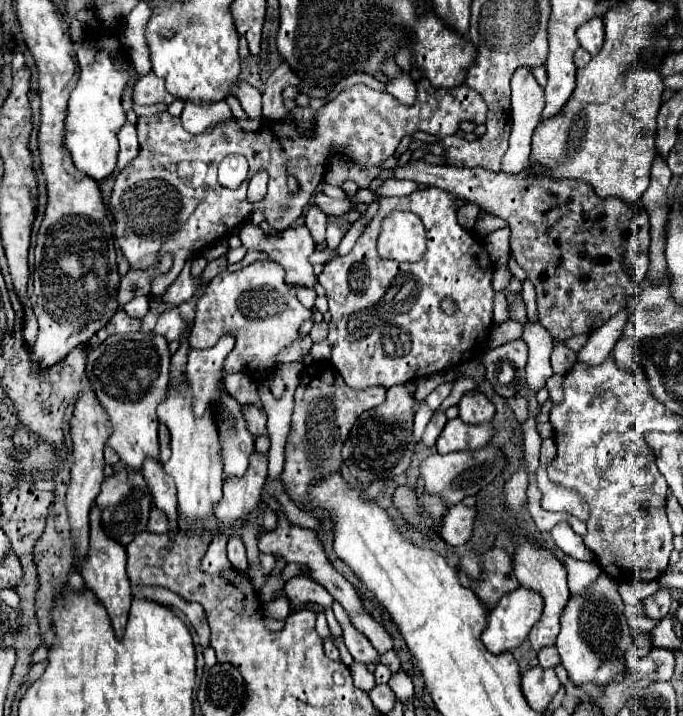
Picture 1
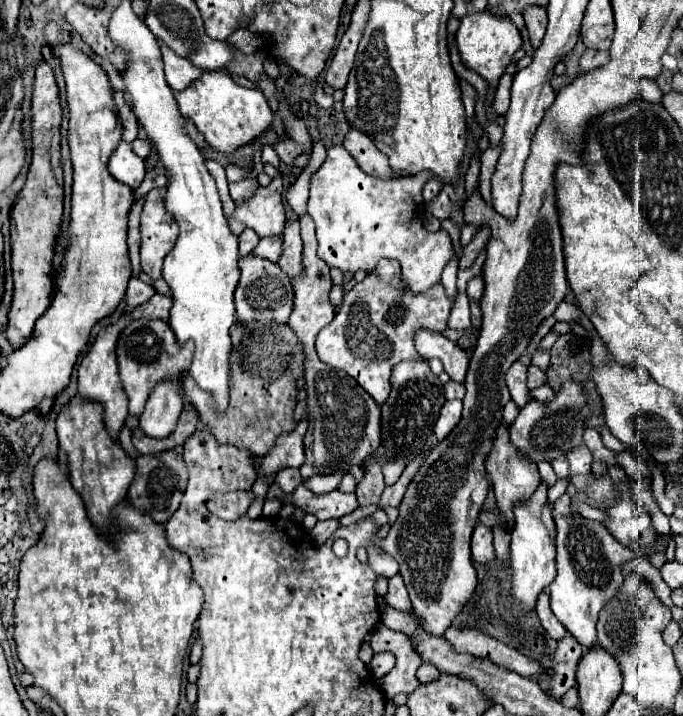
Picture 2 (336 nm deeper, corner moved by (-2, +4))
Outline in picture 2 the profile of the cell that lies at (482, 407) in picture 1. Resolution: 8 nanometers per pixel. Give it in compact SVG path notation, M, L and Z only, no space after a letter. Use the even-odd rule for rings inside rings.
M419 329L419 333L415 333L415 349L423 359L431 359L431 357L441 359L449 377L453 381L463 383L463 377L465 377L467 365L469 365L469 357L453 341L439 335L437 331Z

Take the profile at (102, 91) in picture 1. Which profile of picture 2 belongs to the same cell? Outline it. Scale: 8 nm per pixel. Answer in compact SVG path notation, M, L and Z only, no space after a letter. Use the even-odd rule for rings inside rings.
M121 141L109 159L109 171L117 181L129 185L131 189L137 189L147 169L145 169L145 161L133 153L131 145Z

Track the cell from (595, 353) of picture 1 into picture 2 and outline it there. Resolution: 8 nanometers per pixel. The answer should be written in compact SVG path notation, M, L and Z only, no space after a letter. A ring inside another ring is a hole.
M459 399L447 401L447 403L443 405L443 409L441 409L441 415L439 415L435 427L433 427L435 437L437 437L439 441L445 439L445 437L453 431L453 427L459 423L459 419L461 419L461 401L459 401Z

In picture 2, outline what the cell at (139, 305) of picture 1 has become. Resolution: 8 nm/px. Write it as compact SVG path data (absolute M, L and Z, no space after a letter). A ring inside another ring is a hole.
M131 277L129 289L127 289L127 295L125 295L125 301L127 301L127 307L129 307L129 309L135 309L135 307L147 303L153 295L155 295L153 285L147 285L147 283L143 283L141 279Z

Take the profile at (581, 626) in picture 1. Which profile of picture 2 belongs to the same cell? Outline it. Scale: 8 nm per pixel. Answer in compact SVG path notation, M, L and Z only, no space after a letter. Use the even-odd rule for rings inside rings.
M565 493L553 505L553 519L557 527L557 577L549 585L551 609L565 629L577 637L577 641L591 649L597 643L597 615L603 605L615 597L623 583L621 565L635 559L637 553L627 549L599 521L589 521L571 509L571 497Z

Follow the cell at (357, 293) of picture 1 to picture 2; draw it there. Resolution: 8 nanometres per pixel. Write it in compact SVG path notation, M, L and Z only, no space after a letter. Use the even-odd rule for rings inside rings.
M383 259L379 269L369 273L363 283L357 283L343 297L343 305L335 313L333 321L319 331L319 359L349 373L375 399L377 405L383 405L391 391L389 375L393 365L403 359L417 357L413 345L415 331L421 327L433 331L447 329L451 307L453 301L447 299L441 283L419 295L407 293L407 289L403 289L399 263Z

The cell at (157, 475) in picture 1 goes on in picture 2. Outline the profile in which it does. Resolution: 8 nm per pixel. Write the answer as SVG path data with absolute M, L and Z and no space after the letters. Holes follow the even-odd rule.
M179 379L159 381L147 399L145 411L141 413L141 429L155 439L171 435L183 409L183 395L179 391Z

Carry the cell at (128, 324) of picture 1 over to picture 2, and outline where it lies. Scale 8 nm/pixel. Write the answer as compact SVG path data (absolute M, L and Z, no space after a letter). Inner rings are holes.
M155 293L151 297L151 301L135 307L131 311L131 317L137 319L137 317L155 317L155 319L163 319L163 321L169 321L169 309L173 305L173 297L171 295L161 295L161 293Z

